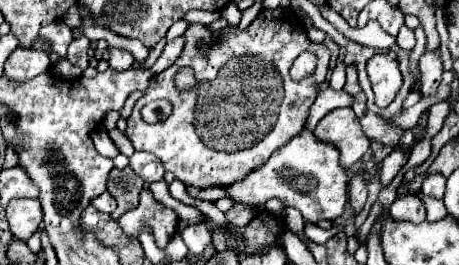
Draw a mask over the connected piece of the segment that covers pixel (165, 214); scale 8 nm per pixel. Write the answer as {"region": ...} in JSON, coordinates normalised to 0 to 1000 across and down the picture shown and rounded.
{"region":[[[312,709],[303,740],[303,777],[294,792],[281,792],[255,838],[268,875],[290,898],[298,898],[312,860],[329,860],[342,928],[359,936],[364,913],[381,891],[390,823],[373,785],[342,762],[320,709]]]}

